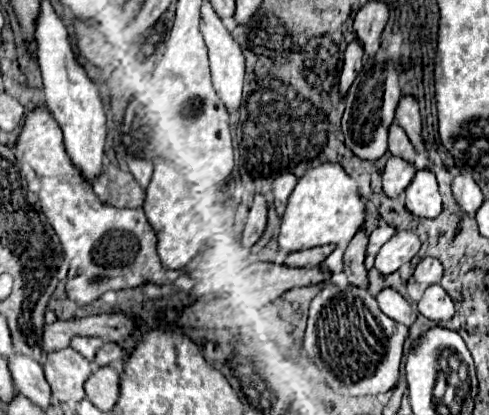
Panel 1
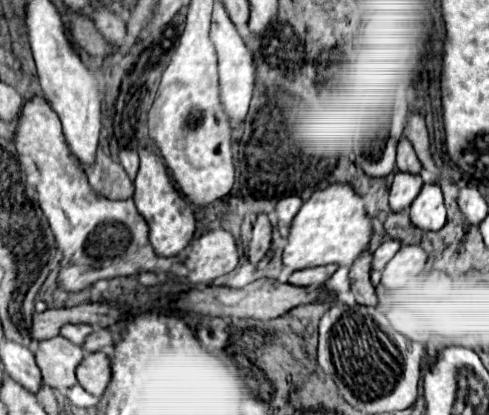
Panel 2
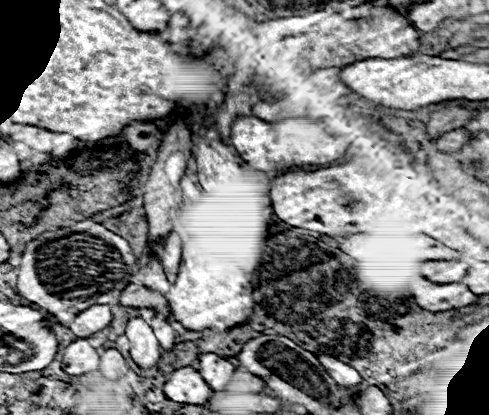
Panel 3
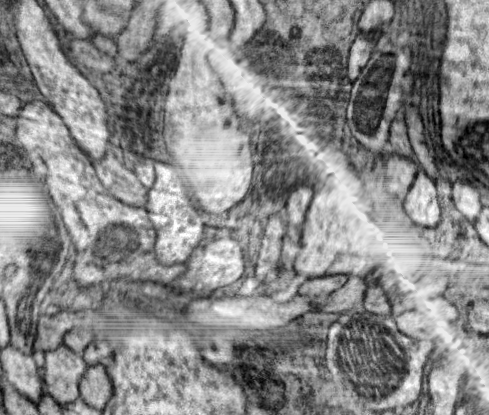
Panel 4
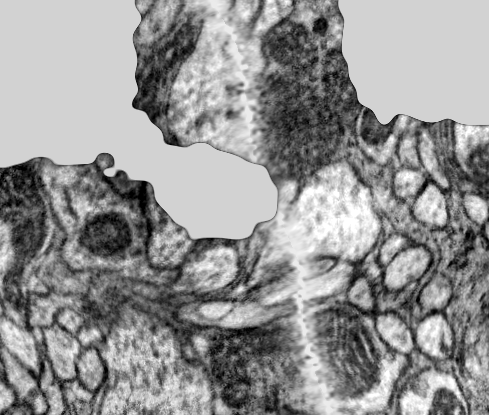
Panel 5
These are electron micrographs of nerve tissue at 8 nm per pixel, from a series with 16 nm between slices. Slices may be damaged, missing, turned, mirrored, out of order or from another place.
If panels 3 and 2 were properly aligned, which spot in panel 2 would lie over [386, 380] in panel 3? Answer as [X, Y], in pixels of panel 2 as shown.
[356, 22]

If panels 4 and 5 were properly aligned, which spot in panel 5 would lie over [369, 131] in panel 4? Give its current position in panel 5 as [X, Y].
[375, 145]

